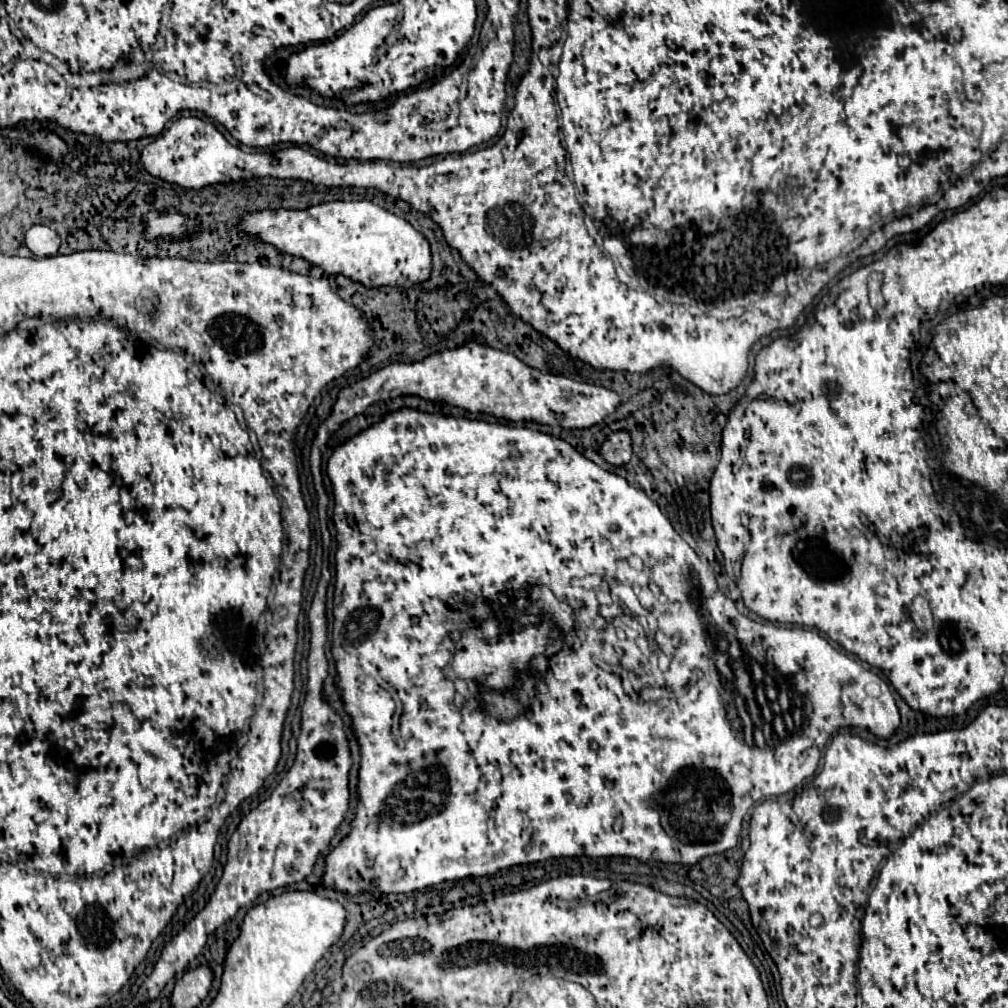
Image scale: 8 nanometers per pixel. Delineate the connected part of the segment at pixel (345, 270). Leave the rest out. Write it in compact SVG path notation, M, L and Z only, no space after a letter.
M333 201L303 211L259 211L243 217L239 227L275 245L283 253L299 255L327 273L339 273L367 287L411 287L431 277L431 247L409 221L371 201Z

